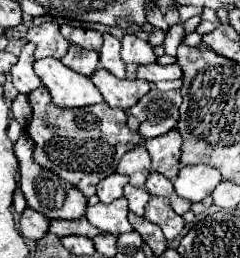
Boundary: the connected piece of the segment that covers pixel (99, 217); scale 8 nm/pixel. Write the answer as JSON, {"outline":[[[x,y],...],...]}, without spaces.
{"outline":[[[121,197],[109,205],[97,203],[87,209],[87,219],[91,225],[95,225],[101,233],[111,233],[111,235],[121,235],[131,231],[131,223],[127,221],[127,199]]]}

